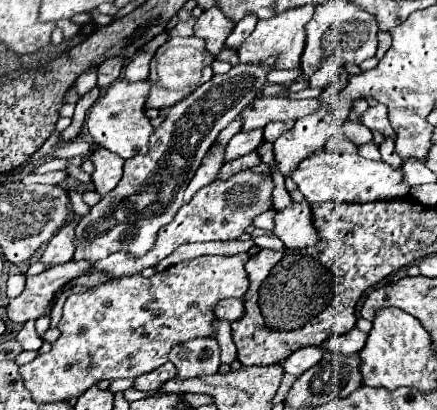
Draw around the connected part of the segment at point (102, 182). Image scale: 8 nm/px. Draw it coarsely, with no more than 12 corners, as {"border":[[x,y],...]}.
{"border":[[95,148],[93,186],[99,194],[115,190],[123,176],[123,158]]}

